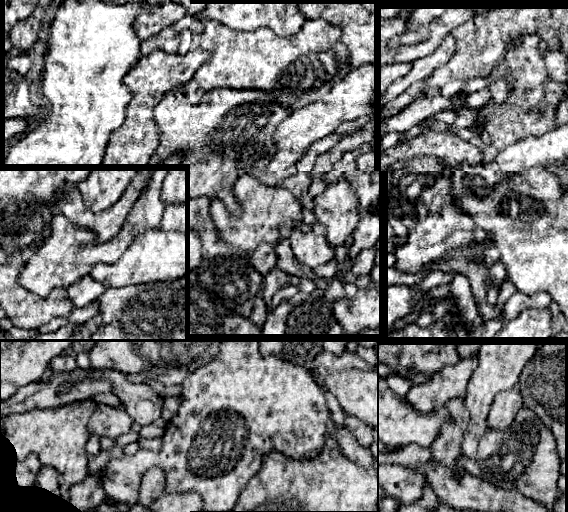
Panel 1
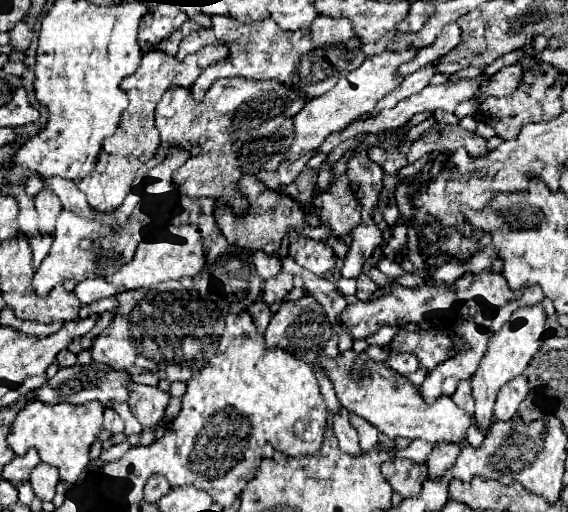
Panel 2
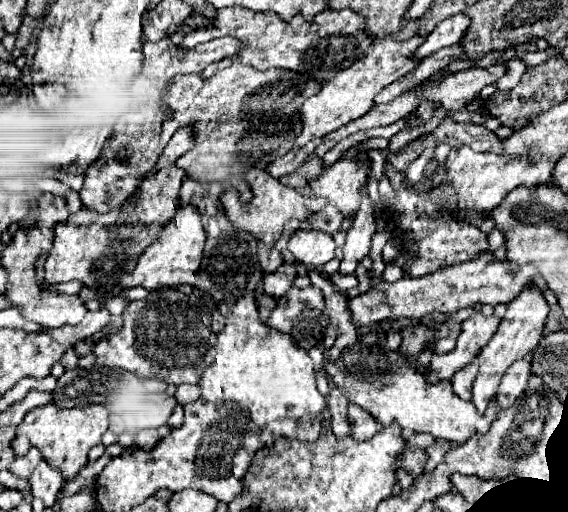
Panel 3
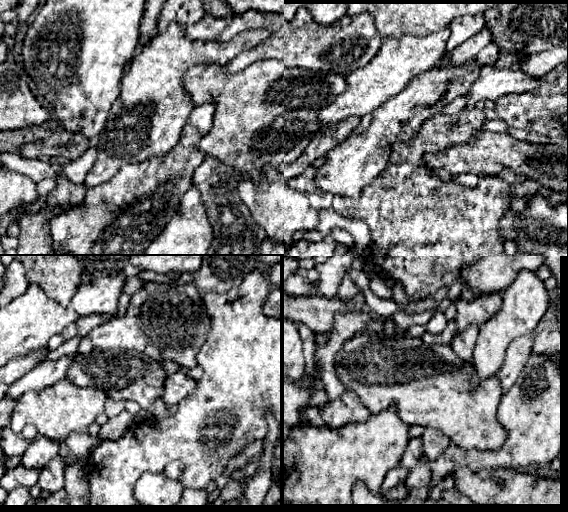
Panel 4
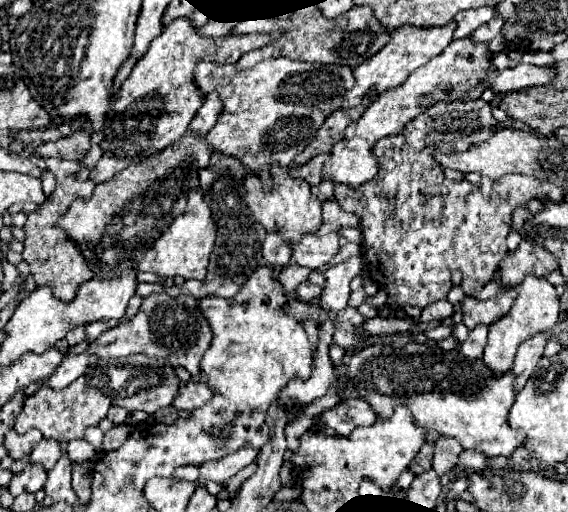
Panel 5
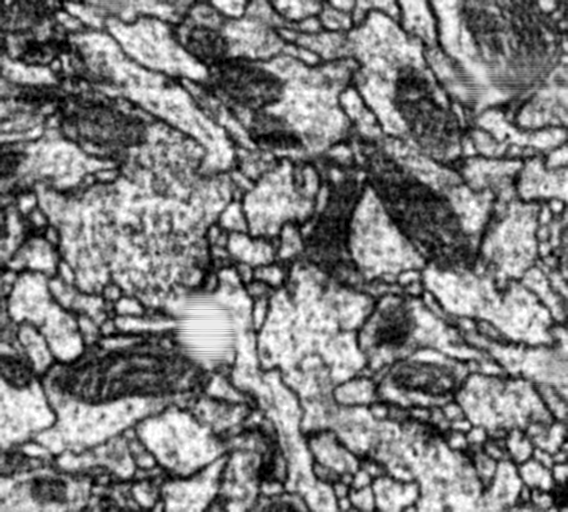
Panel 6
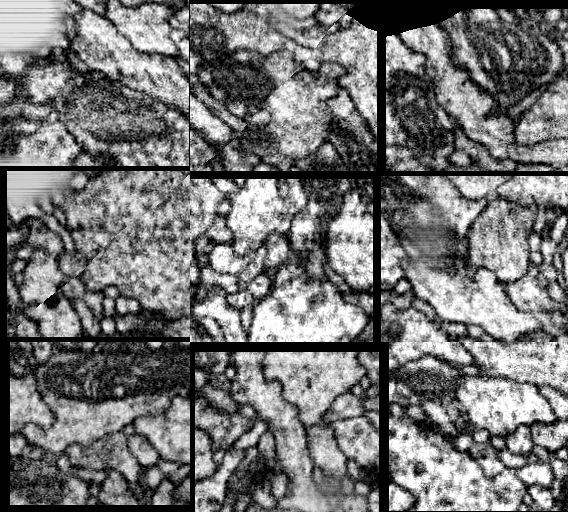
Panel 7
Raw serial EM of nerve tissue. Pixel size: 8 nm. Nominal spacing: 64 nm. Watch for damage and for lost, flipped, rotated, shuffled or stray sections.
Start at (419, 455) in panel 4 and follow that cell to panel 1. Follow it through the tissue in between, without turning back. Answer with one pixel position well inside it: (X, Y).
(399, 482)

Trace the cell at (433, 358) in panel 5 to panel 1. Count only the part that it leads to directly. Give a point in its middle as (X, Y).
(363, 391)

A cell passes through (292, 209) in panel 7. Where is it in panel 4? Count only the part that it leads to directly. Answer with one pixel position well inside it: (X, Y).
(286, 211)

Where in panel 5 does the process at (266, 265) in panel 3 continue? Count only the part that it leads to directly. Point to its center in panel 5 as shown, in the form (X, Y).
(276, 251)

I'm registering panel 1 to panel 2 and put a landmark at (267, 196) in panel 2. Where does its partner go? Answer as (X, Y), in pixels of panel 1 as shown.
(267, 188)

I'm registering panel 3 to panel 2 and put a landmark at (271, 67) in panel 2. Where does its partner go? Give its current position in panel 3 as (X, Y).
(270, 61)

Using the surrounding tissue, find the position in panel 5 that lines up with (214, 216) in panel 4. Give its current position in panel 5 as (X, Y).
(214, 219)

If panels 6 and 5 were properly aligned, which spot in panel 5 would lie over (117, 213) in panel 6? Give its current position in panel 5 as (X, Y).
(450, 213)

